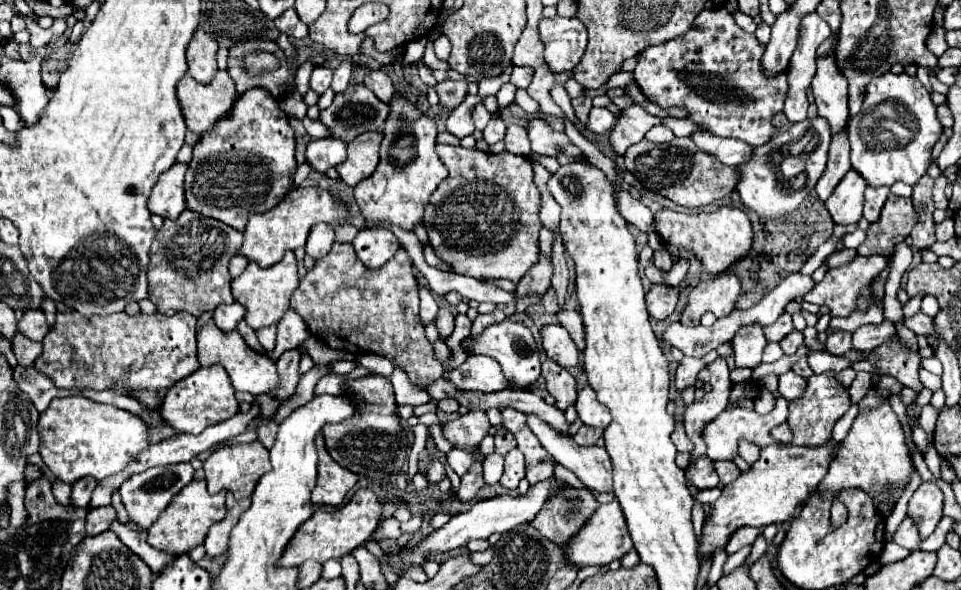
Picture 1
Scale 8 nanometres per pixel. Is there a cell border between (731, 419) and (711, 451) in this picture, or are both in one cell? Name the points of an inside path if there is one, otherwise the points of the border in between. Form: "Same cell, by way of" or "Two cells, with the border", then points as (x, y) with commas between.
Same cell, by way of (727, 436)

